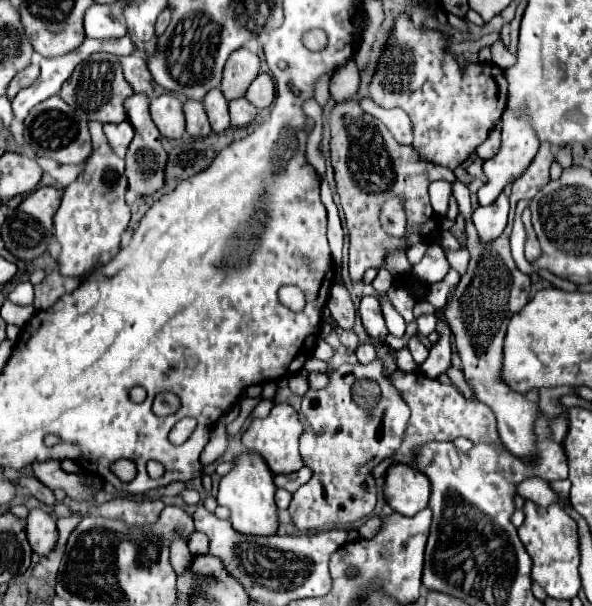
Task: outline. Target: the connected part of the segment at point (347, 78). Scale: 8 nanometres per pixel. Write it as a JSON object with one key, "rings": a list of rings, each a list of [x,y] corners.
{"rings":[[[351,57],[343,67],[339,67],[331,77],[331,95],[335,103],[349,99],[359,85],[359,69],[355,65],[355,59]]]}

